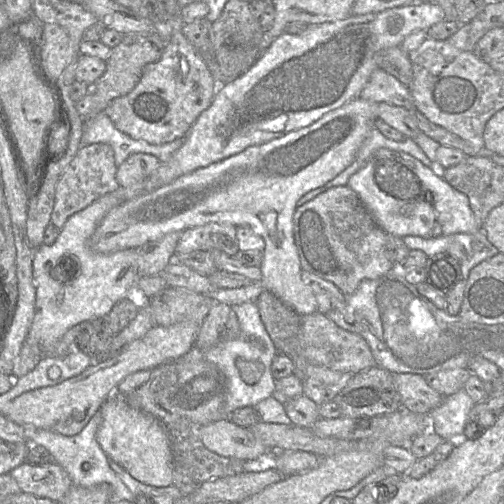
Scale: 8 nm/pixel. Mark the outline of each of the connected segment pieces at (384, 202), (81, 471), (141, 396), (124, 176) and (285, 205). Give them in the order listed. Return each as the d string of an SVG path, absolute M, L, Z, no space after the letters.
M387 148L377 150L365 165L349 178L347 186L356 192L377 224L387 234L435 238L456 233L475 234L482 229L471 210L468 197L453 188L442 176L435 174L430 167L405 152Z
M100 410L97 411L86 426L75 435L64 435L59 432L36 427L32 424L22 425L27 441L46 447L53 461L62 466L68 473L72 484L91 487L101 483L111 486L111 501L128 500L135 502L135 495L130 492L118 474L110 467L108 456L97 441L96 433L102 422Z
M213 299L212 308L202 322L191 350L177 360L152 369L146 383L124 394L130 406L153 415L167 428L173 455L172 485L178 489L182 486L199 486L210 479L244 472L245 460L221 456L208 450L200 437L203 426L229 418L223 409L225 376L214 363L207 360L206 353L219 343L226 343L239 336L240 324L232 307Z
M132 154L117 168L117 182L122 187L134 185L148 178L161 163L156 156L151 154Z
M357 97L340 108L330 111L311 125L288 132L282 137L249 146L226 159L214 162L182 175L170 184L137 196L114 208L102 219L92 234L89 245L97 253L112 253L125 249L137 249L160 240L172 232L183 232L211 222L248 226L265 241L261 284L287 306L300 315L317 312L317 300L309 286L302 280L302 268L294 239L293 215L297 201L305 193L325 185L345 170L356 158L374 122L377 105Z

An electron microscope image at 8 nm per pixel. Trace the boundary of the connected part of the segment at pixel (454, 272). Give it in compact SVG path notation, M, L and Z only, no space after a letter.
M447 252L429 257L425 270L426 283L446 293L462 279L460 262Z

